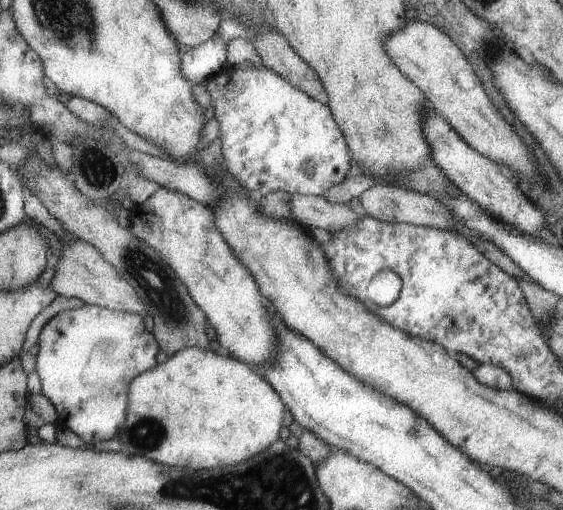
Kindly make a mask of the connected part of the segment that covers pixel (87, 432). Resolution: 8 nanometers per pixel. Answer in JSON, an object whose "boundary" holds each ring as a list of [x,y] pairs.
{"boundary":[[[79,306],[73,310],[59,312],[55,318],[49,320],[49,324],[41,330],[39,344],[41,350],[37,354],[37,372],[41,376],[41,394],[51,398],[57,406],[59,430],[71,430],[75,432],[85,446],[91,446],[101,440],[111,440],[121,426],[125,426],[127,418],[127,406],[129,406],[129,384],[135,376],[141,376],[143,372],[157,366],[157,354],[161,348],[161,342],[153,332],[147,332],[145,328],[145,316],[141,314],[125,314],[115,312],[103,306]]]}

